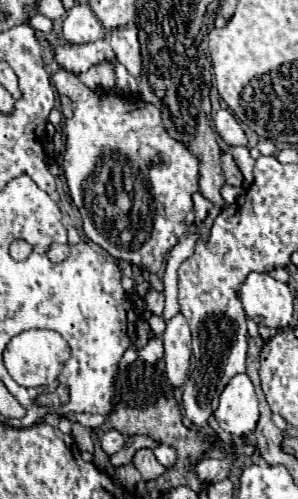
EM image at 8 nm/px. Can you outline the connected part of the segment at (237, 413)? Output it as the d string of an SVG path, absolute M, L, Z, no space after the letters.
M246 373L236 375L220 395L220 405L214 413L220 427L234 435L246 437L256 429L258 423L258 399L252 381Z

